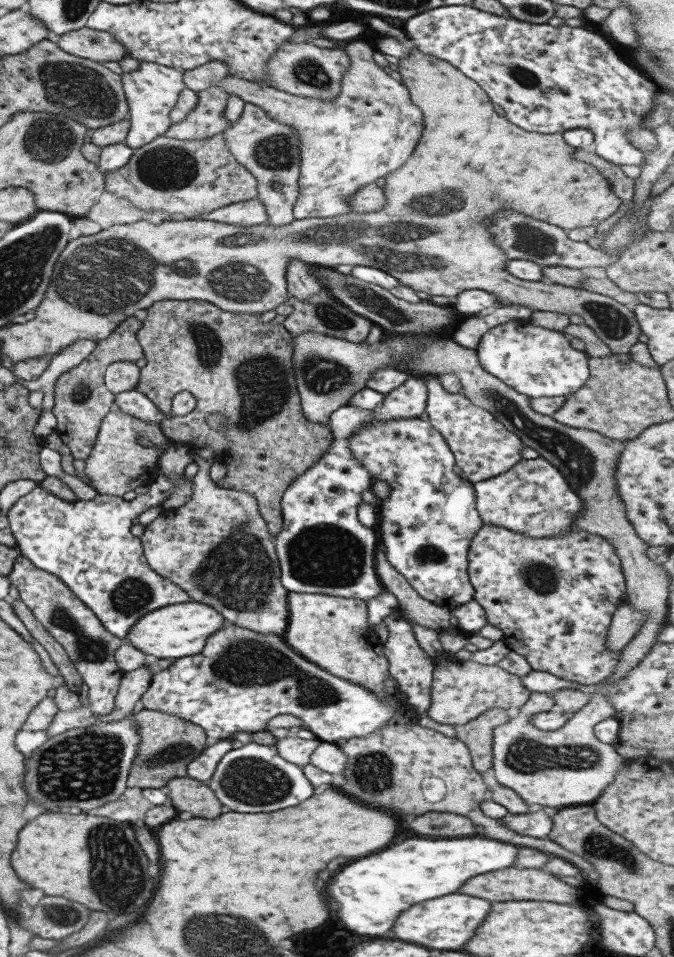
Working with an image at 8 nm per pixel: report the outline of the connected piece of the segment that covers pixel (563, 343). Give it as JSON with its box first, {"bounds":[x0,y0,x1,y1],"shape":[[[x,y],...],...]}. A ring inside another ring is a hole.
{"bounds":[475,319,589,399],"shape":[[[527,319],[506,322],[489,329],[479,340],[475,354],[483,371],[529,399],[567,398],[579,390],[589,376],[588,356],[583,350],[569,345],[565,334],[530,326]]]}

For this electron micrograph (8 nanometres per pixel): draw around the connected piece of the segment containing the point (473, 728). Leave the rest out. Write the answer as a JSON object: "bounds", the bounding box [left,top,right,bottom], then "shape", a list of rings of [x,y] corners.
{"bounds":[451,708,507,775],"shape":[[[489,708],[463,724],[451,724],[455,738],[467,747],[472,770],[475,772],[484,775],[490,768],[493,729],[507,719],[505,710]]]}

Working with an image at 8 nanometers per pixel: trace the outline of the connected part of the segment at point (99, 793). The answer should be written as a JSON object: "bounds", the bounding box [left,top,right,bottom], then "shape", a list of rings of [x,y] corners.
{"bounds":[23,704,140,814],"shape":[[[138,704],[133,712],[120,720],[97,721],[86,728],[71,728],[47,737],[25,760],[23,790],[27,792],[27,802],[41,804],[45,810],[53,812],[79,808],[89,810],[91,814],[91,810],[117,800],[127,788],[126,779],[140,744],[137,727],[133,723],[133,713],[140,709]]]}

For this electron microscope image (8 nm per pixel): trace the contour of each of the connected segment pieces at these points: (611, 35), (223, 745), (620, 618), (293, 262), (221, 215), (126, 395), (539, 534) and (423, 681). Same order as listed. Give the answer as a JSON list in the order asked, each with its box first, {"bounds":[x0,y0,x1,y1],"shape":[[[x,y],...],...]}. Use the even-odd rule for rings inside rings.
[{"bounds":[594,5,637,48],"shape":[[[619,5],[619,7],[611,9],[601,22],[595,23],[594,27],[611,43],[614,42],[623,48],[634,46],[637,42],[637,32],[631,30],[631,21],[635,21],[635,14],[631,14],[631,10],[627,6]]]},{"bounds":[186,739,233,783],"shape":[[[227,739],[227,741],[218,741],[216,744],[204,748],[199,757],[186,766],[186,777],[201,783],[207,782],[221,758],[233,747],[232,740]]]},{"bounds":[605,604,643,652],"shape":[[[621,604],[611,615],[607,635],[605,635],[605,646],[609,652],[620,652],[620,650],[635,636],[639,625],[643,621],[643,614],[633,610],[628,604]]]},{"bounds":[285,259,321,300],"shape":[[[289,259],[285,267],[286,292],[298,300],[306,300],[321,290],[321,285],[309,274],[309,268],[299,259]]]},{"bounds":[195,198,267,228],"shape":[[[253,198],[253,200],[235,202],[235,204],[224,206],[209,213],[201,213],[195,218],[247,228],[247,226],[257,226],[265,223],[267,214],[265,214],[265,206],[261,204],[261,200]]]},{"bounds":[112,389,166,426],"shape":[[[135,389],[119,393],[114,396],[112,409],[119,409],[131,417],[137,417],[145,423],[155,423],[157,426],[166,418],[165,414],[157,411],[155,406]]]},{"bounds":[472,457,581,538],"shape":[[[541,457],[517,461],[495,477],[472,483],[475,508],[483,525],[507,527],[530,538],[550,538],[573,528],[575,513],[581,509],[581,498],[571,489],[563,474]]]},{"bounds":[382,612,433,714],"shape":[[[393,612],[382,620],[387,628],[387,640],[382,643],[382,652],[388,662],[388,674],[393,677],[398,684],[398,693],[403,696],[403,700],[414,708],[416,714],[427,714],[429,703],[431,703],[431,681],[433,660],[427,658],[427,654],[421,650],[413,630],[407,621],[403,620],[397,612]]]}]

